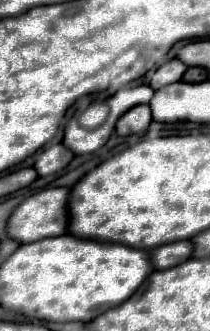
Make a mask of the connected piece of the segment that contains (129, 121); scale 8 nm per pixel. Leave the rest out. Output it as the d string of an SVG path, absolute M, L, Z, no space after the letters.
M141 104L131 108L127 114L123 114L123 118L119 118L115 132L119 136L131 136L131 134L145 132L149 124L151 124L151 108L147 104Z

